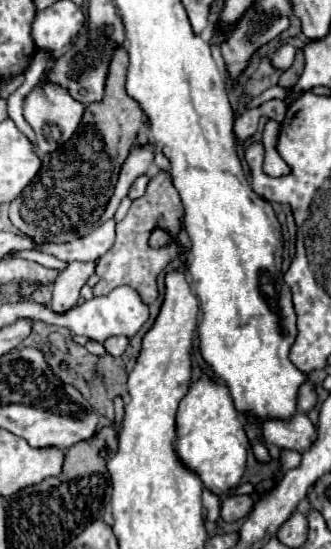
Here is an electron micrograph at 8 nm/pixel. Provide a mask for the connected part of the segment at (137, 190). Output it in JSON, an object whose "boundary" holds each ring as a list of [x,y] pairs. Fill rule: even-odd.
{"boundary":[[[139,176],[139,178],[133,182],[131,190],[129,190],[129,198],[135,200],[135,198],[143,196],[143,194],[145,194],[145,188],[147,188],[147,182],[149,182],[149,176]]]}

